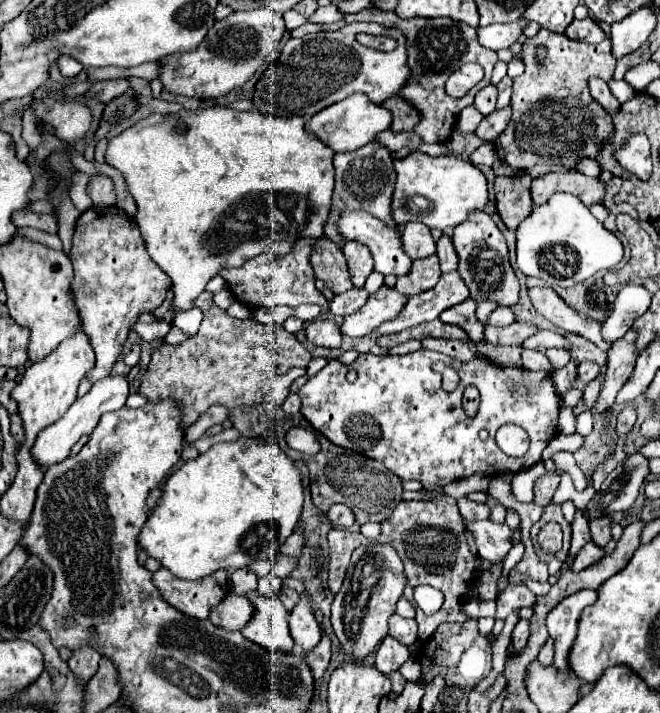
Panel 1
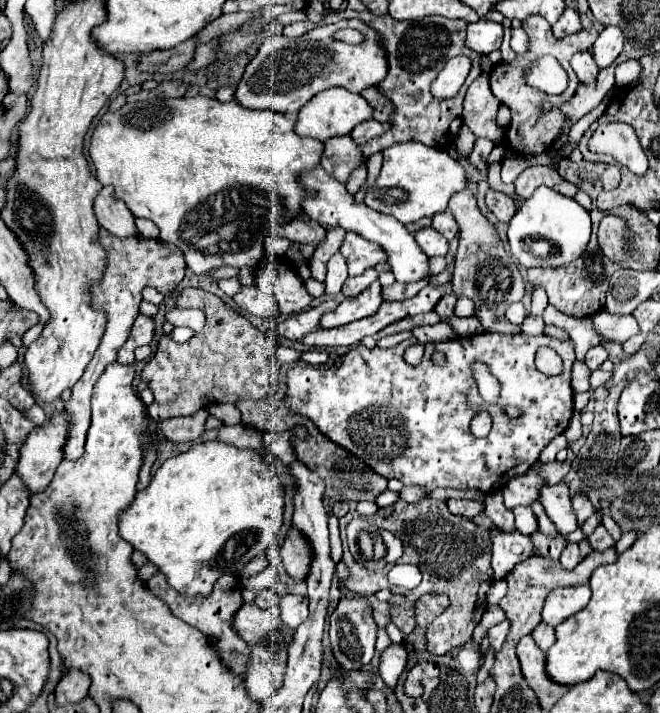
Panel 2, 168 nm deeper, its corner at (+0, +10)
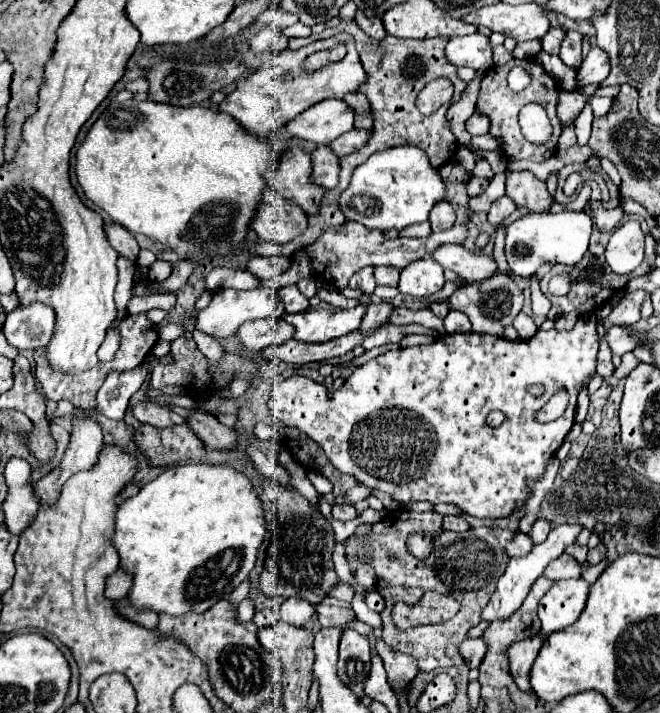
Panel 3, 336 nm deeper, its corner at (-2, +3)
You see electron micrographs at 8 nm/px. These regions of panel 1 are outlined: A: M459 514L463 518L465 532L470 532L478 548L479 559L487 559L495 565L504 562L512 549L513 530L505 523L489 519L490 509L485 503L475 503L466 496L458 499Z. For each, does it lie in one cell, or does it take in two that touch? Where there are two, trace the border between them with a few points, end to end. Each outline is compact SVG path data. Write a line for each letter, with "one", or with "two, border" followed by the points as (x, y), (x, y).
A: two, border (488, 518), (474, 521), (463, 519)

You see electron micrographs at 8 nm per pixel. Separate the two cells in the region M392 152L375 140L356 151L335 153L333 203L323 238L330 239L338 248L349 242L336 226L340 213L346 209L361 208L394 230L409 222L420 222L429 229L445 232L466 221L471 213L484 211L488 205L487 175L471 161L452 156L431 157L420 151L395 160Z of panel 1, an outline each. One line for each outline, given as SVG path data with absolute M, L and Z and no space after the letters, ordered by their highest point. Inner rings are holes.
M372 141L356 151L335 153L333 165L335 167L335 187L333 190L331 213L324 224L323 238L328 238L338 248L343 248L348 238L343 238L339 234L336 221L339 220L340 213L346 209L361 208L363 211L371 213L376 219L382 220L386 226L400 229L398 224L391 218L391 199L395 188L395 169L393 151L389 151L381 145L379 141Z
M414 151L394 161L395 188L391 199L391 218L399 227L420 222L429 229L453 230L471 213L484 211L488 205L488 179L479 167L458 157L431 157Z

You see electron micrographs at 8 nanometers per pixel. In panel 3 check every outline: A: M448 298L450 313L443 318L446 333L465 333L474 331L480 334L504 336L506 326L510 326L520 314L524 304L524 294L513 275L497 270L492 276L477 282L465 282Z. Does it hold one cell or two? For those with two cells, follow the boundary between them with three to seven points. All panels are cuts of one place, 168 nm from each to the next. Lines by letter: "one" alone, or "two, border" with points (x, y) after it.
A: two, border (451, 309), (462, 311), (467, 316), (472, 330)

